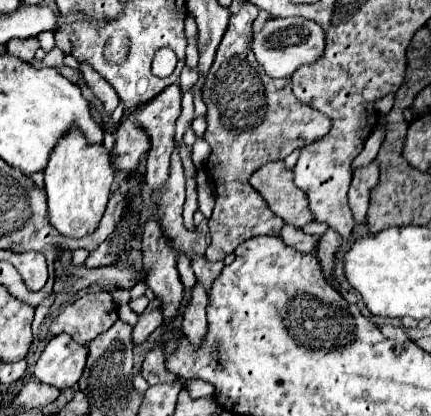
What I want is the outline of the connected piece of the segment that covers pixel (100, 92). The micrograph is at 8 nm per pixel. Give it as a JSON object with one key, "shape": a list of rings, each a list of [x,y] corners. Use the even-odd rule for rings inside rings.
{"shape":[[[81,63],[81,71],[83,71],[83,77],[85,77],[85,83],[89,83],[89,89],[103,103],[105,111],[113,113],[115,107],[119,105],[119,97],[115,95],[115,89],[107,81],[99,79],[99,75],[95,75],[95,71],[91,71],[91,67],[87,67],[83,63]]]}

